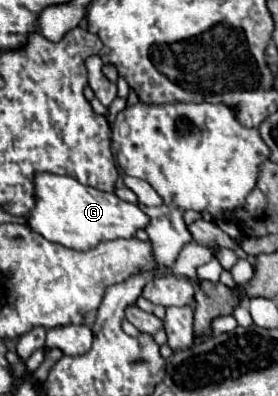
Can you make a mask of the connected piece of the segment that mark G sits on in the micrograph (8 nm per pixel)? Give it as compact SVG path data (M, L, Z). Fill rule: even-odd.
M39 172L35 174L33 182L35 206L27 216L27 224L33 232L41 234L49 242L57 242L75 250L89 250L103 240L131 238L149 222L149 218L137 208L137 204L123 202L115 194L101 192L91 186L83 186L71 176Z

